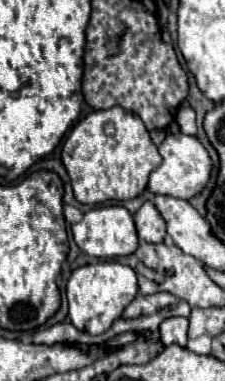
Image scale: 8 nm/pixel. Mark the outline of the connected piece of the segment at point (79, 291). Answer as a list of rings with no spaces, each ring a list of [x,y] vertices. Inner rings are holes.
[[[100,261],[94,265],[84,265],[72,271],[66,285],[66,295],[70,303],[68,317],[76,329],[86,331],[90,335],[100,335],[110,329],[110,325],[122,315],[122,311],[136,297],[136,293],[138,283],[132,267],[122,265],[118,261]]]

